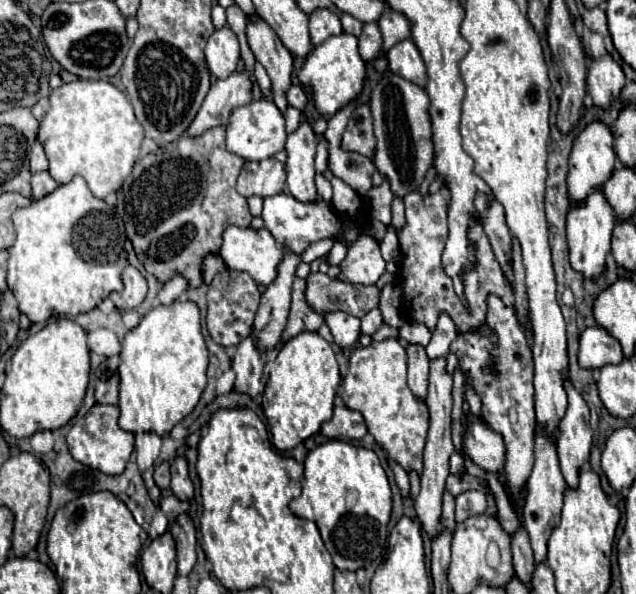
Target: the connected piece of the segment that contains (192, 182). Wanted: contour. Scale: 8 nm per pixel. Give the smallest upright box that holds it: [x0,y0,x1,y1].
[116,127,252,289]

